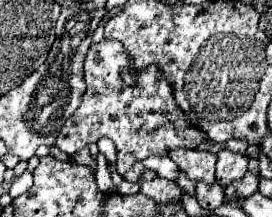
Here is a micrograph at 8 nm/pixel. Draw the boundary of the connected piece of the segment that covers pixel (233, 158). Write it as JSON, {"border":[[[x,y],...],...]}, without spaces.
{"border":[[[231,151],[217,153],[217,183],[221,187],[227,187],[229,183],[245,177],[245,173],[247,173],[247,155]]]}

